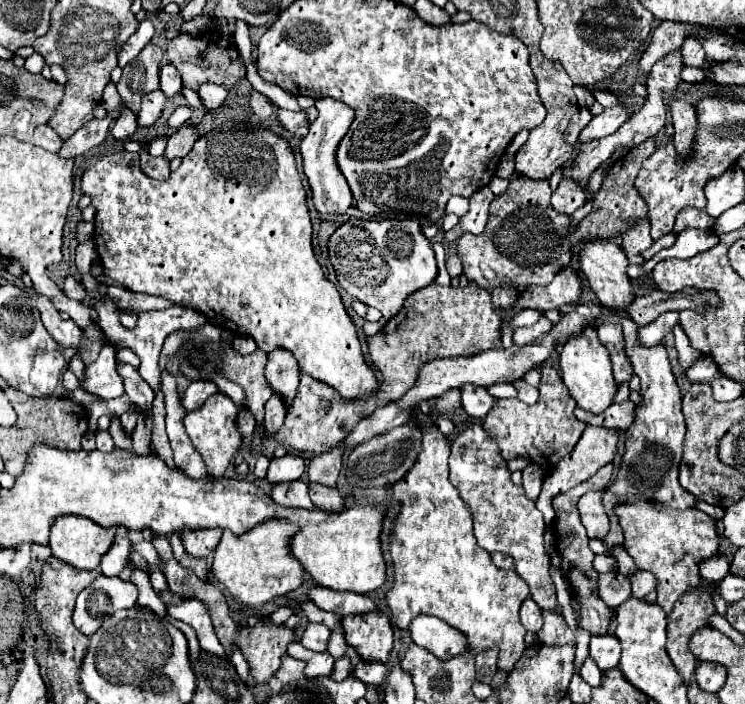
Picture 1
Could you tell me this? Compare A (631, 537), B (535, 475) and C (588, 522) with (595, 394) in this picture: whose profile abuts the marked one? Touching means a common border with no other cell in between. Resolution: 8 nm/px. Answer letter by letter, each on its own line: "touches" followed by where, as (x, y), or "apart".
A: apart
B: apart
C: apart

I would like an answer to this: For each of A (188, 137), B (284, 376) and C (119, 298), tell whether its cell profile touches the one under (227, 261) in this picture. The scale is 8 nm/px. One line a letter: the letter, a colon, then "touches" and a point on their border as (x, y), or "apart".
A: touches (192, 147)
B: touches (291, 355)
C: touches (143, 292)

